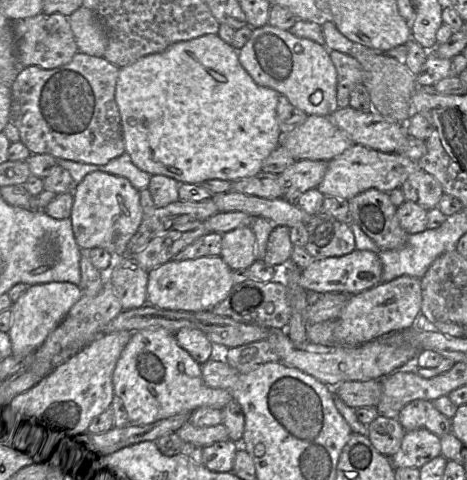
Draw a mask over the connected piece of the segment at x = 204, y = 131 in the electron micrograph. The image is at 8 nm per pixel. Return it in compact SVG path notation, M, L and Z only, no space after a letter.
M207 34L188 41L176 42L163 52L144 56L131 65L121 68L115 91L115 100L121 118L125 151L130 155L134 165L151 175L171 177L180 184L199 185L211 179L236 181L254 176L262 171L264 160L280 145L283 136L277 117L279 97L280 94L277 91L261 86L252 79L240 64L238 51L223 41L218 34Z

